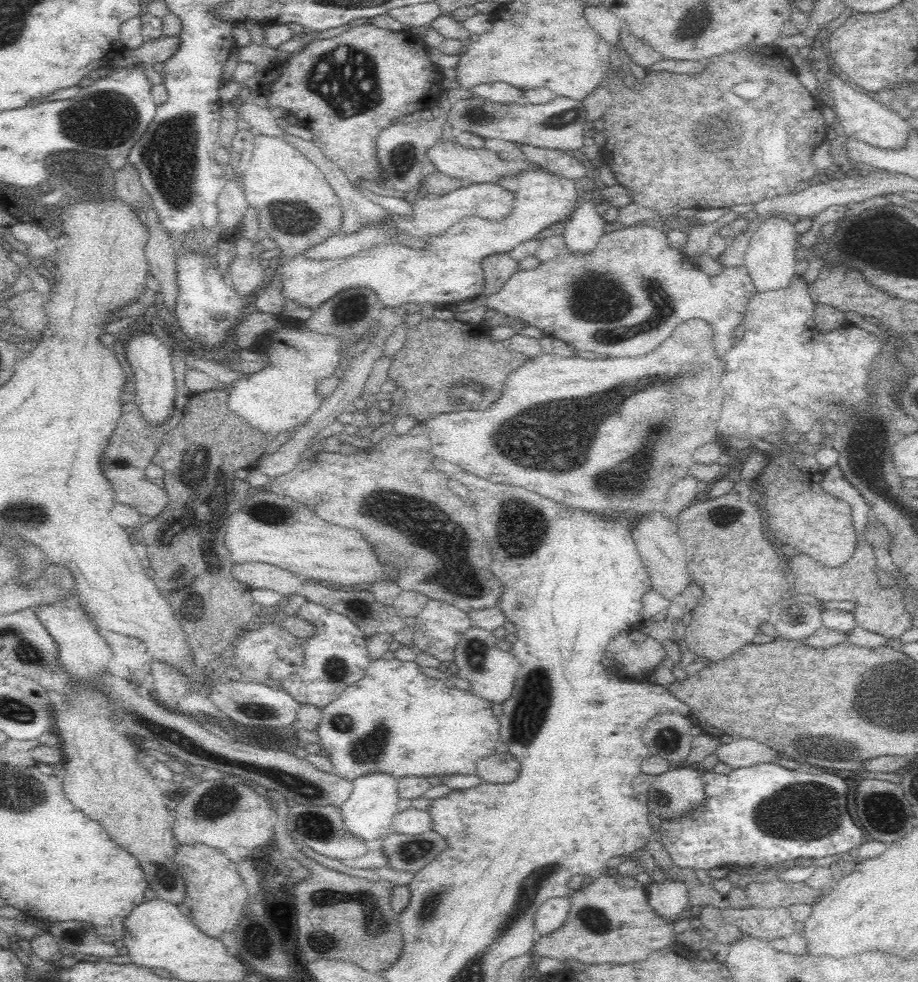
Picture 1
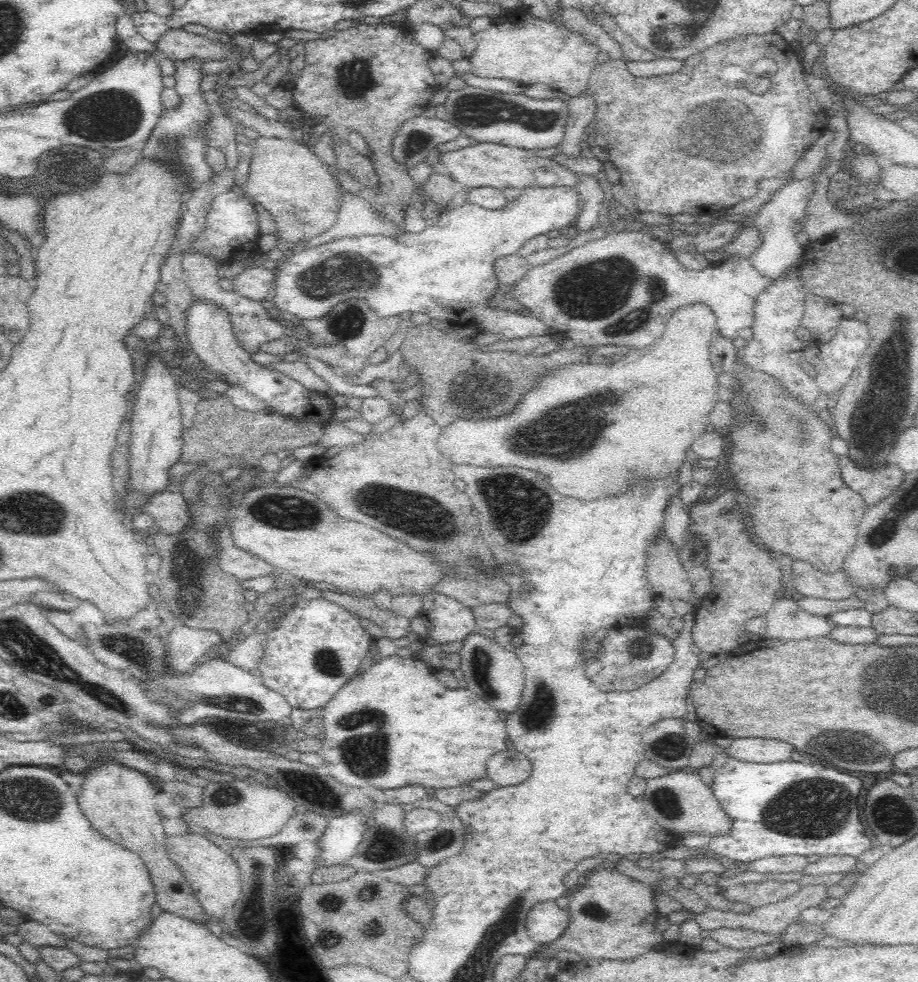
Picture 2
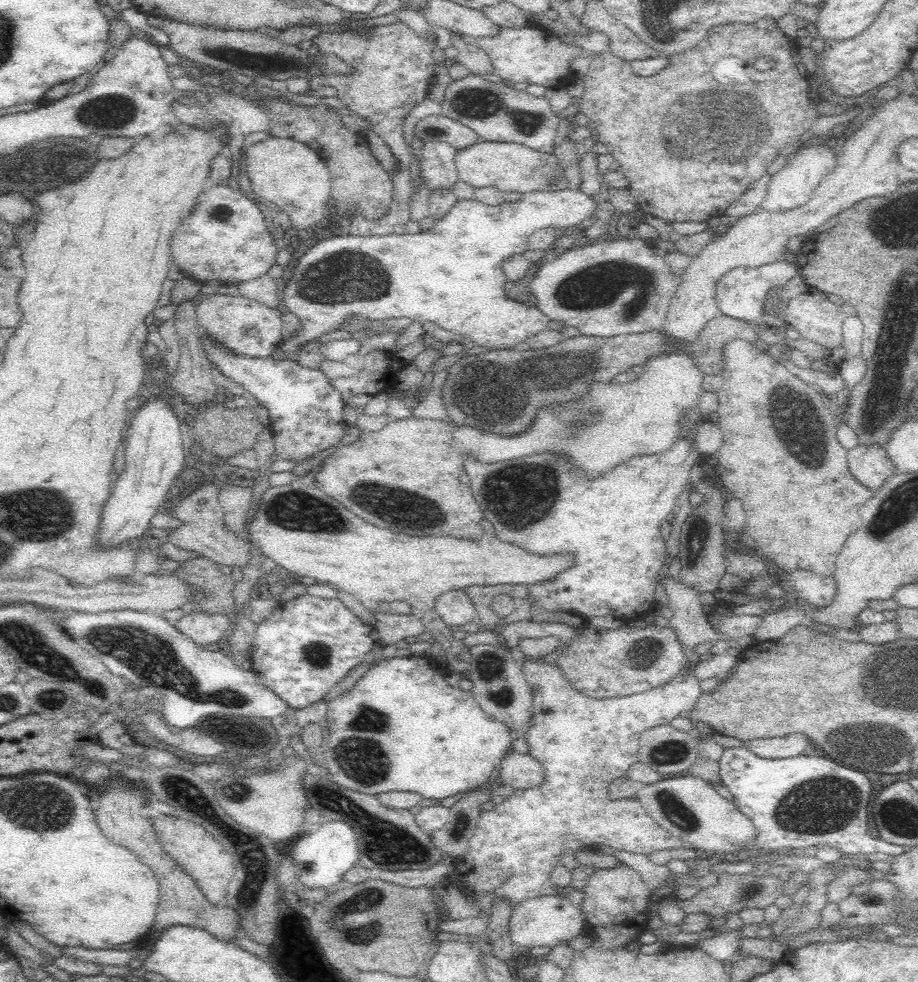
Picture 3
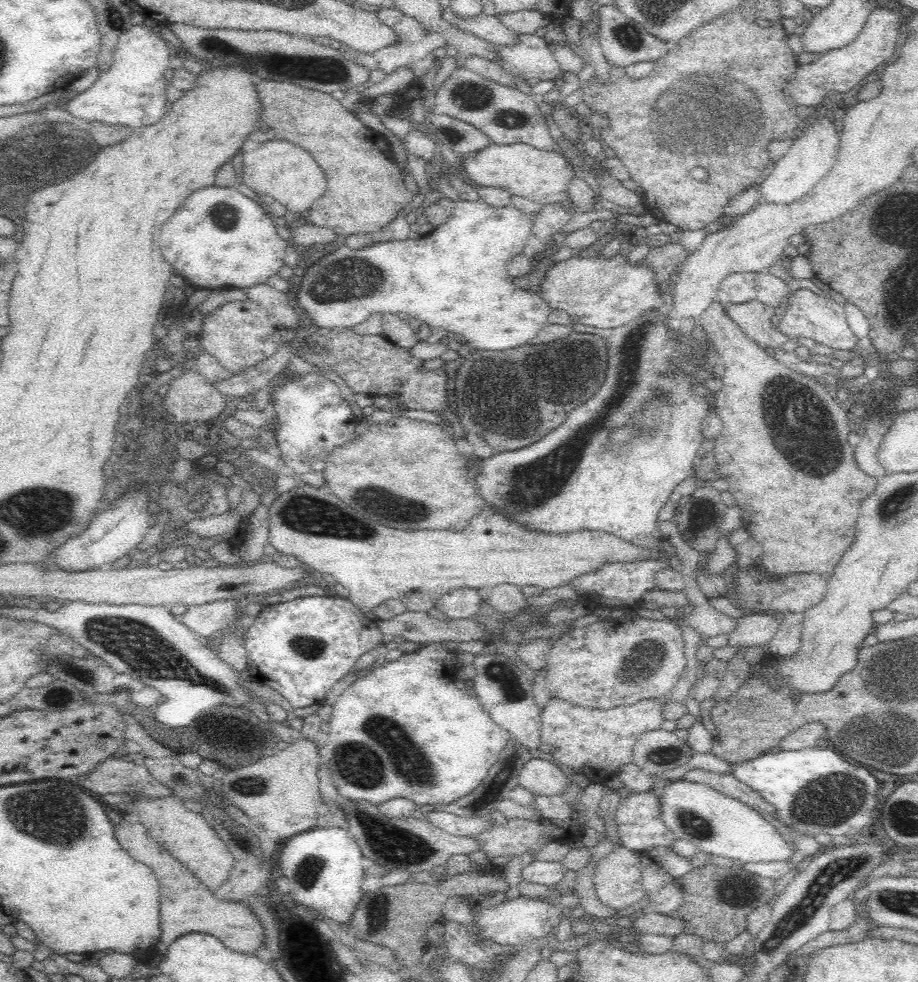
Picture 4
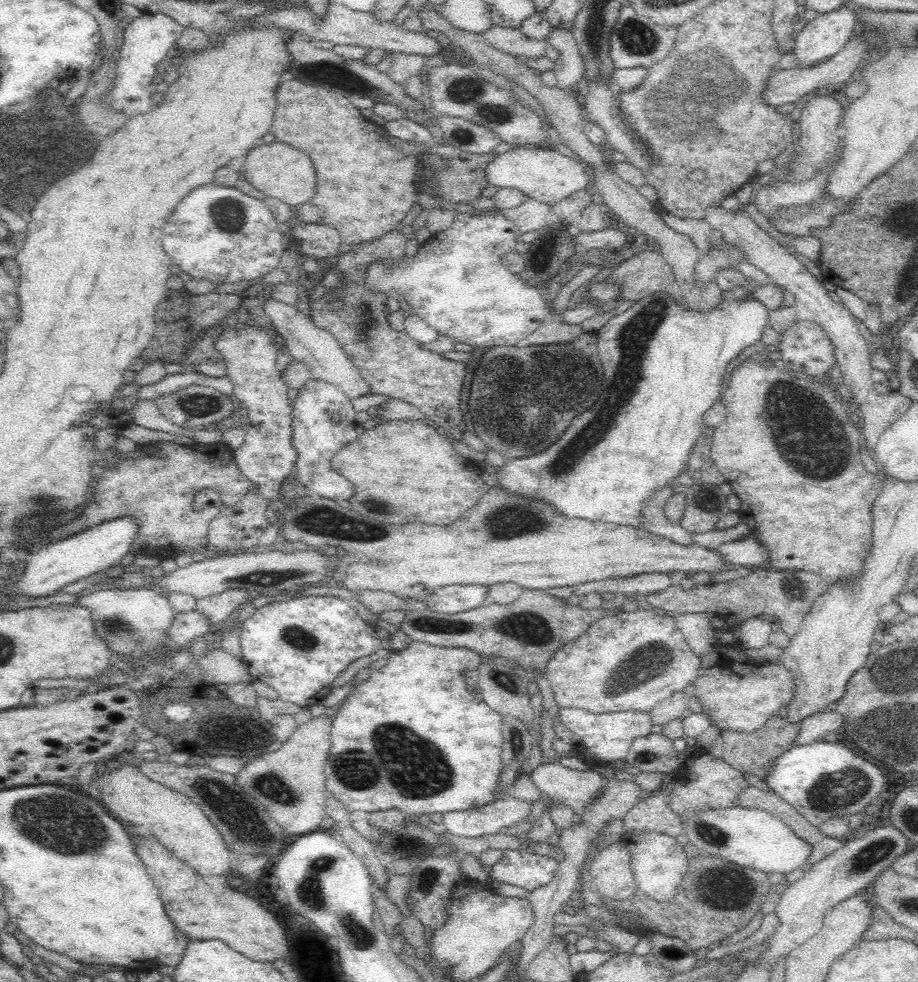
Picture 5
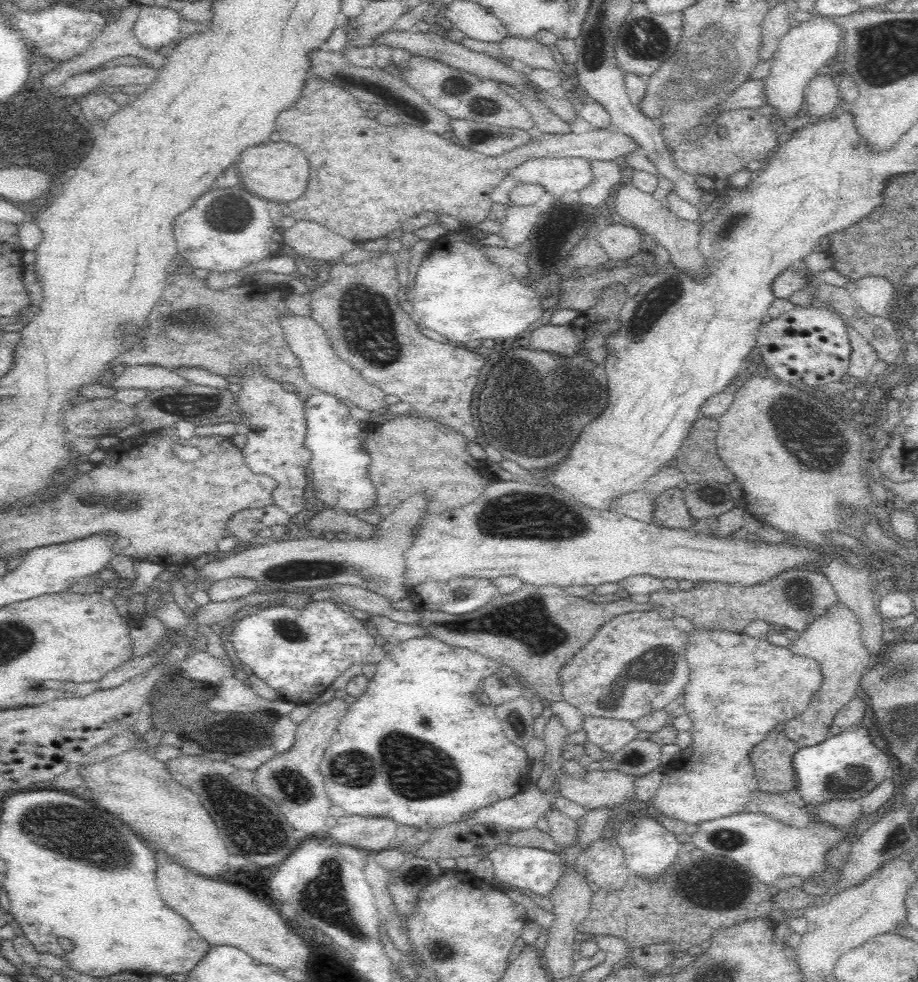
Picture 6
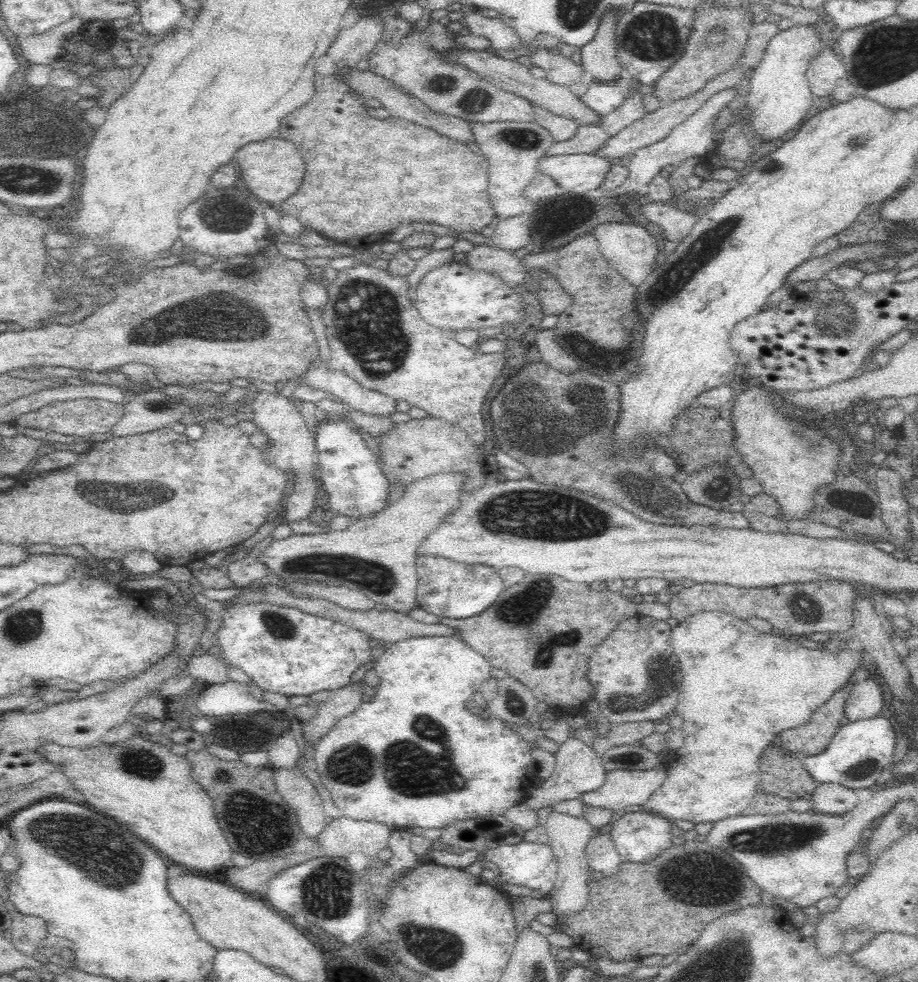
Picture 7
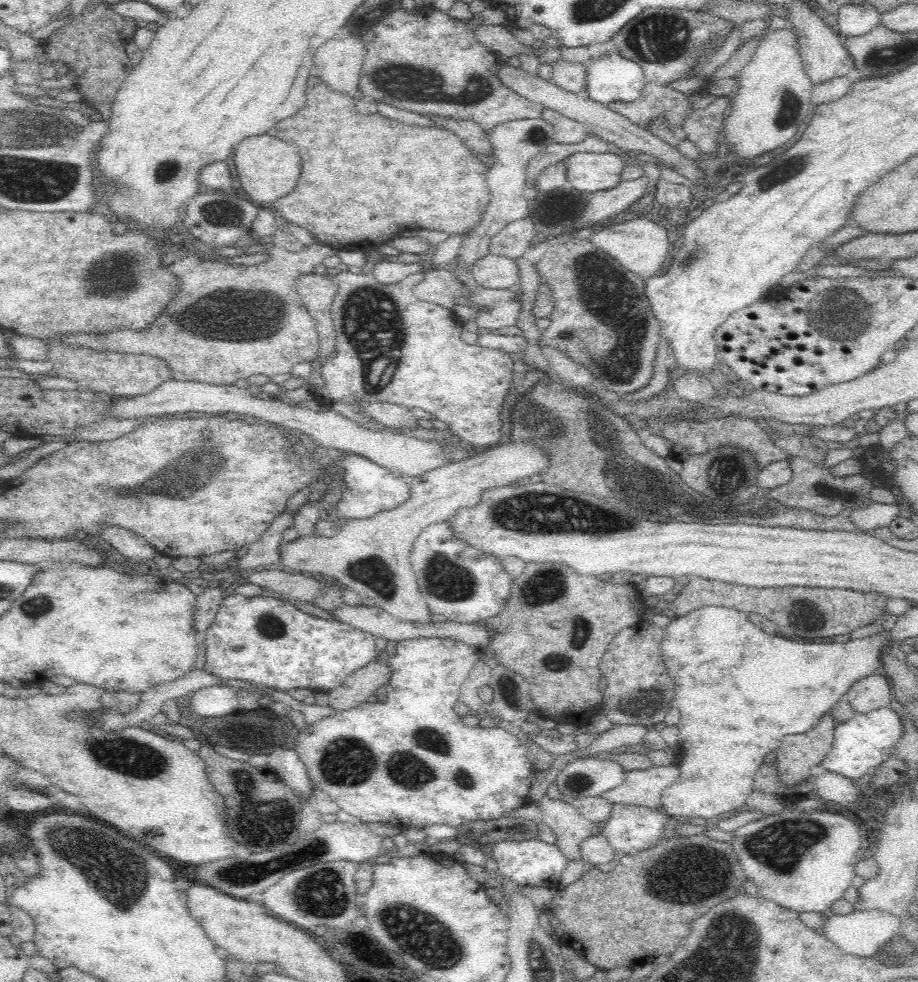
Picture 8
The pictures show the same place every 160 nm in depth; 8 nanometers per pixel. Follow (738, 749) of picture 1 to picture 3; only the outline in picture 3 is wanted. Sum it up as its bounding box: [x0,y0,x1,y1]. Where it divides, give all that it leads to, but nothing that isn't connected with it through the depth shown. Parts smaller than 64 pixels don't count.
[742,734,810,760]

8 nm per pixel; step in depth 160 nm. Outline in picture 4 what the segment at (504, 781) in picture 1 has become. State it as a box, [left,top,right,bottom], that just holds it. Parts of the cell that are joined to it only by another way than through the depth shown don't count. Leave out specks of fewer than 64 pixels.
[517,757,569,795]

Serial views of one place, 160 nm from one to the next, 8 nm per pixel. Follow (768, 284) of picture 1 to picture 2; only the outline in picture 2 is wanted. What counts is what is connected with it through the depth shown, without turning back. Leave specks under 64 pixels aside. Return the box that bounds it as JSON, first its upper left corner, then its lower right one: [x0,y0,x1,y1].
[747,179,815,282]

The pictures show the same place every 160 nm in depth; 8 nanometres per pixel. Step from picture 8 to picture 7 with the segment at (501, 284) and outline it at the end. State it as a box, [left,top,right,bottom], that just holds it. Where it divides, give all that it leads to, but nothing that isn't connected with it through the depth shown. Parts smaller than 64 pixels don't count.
[466,245,526,288]

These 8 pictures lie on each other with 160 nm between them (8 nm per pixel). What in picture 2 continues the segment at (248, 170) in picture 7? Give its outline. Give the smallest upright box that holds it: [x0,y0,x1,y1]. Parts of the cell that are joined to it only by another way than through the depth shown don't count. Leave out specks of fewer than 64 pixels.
[244,136,339,246]

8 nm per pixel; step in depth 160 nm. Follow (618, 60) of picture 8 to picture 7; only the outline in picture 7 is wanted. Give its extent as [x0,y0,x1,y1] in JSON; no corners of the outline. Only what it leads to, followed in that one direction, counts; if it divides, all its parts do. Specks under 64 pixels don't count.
[581,74,650,118]

